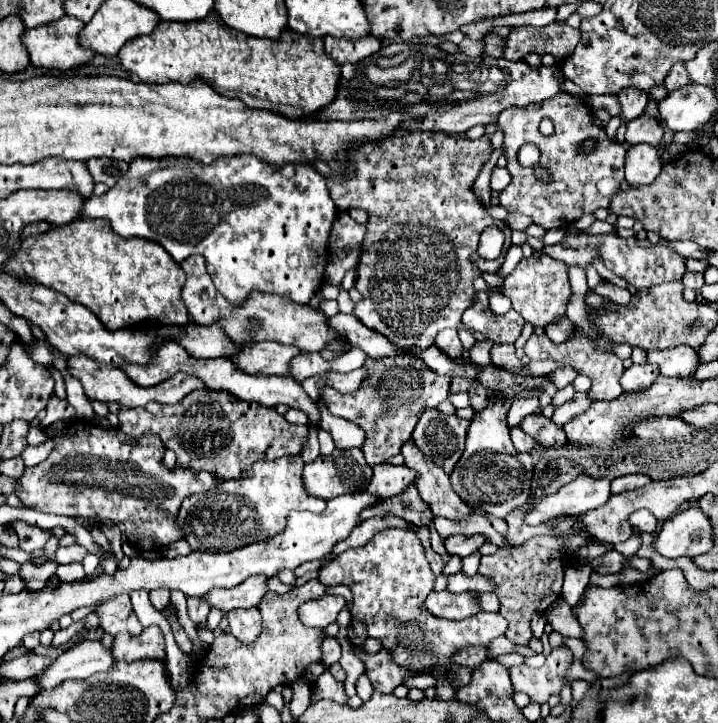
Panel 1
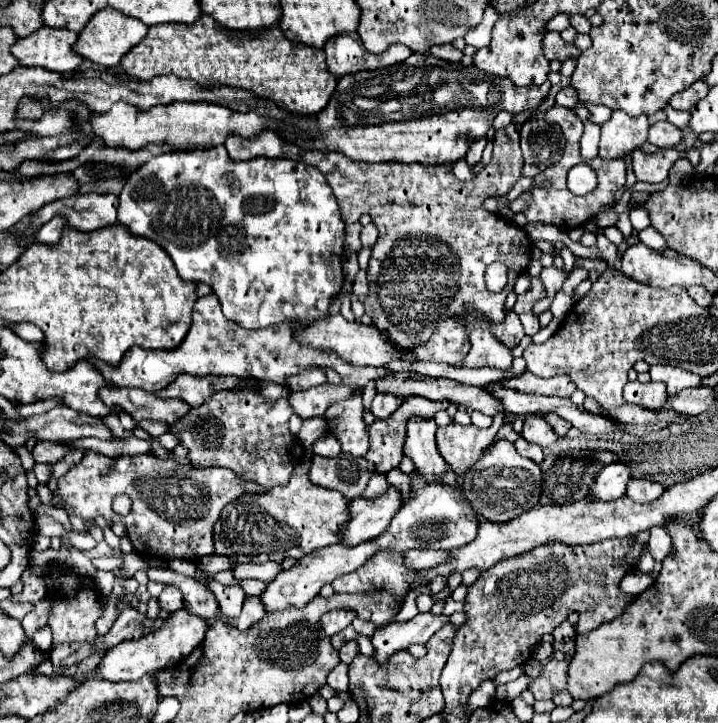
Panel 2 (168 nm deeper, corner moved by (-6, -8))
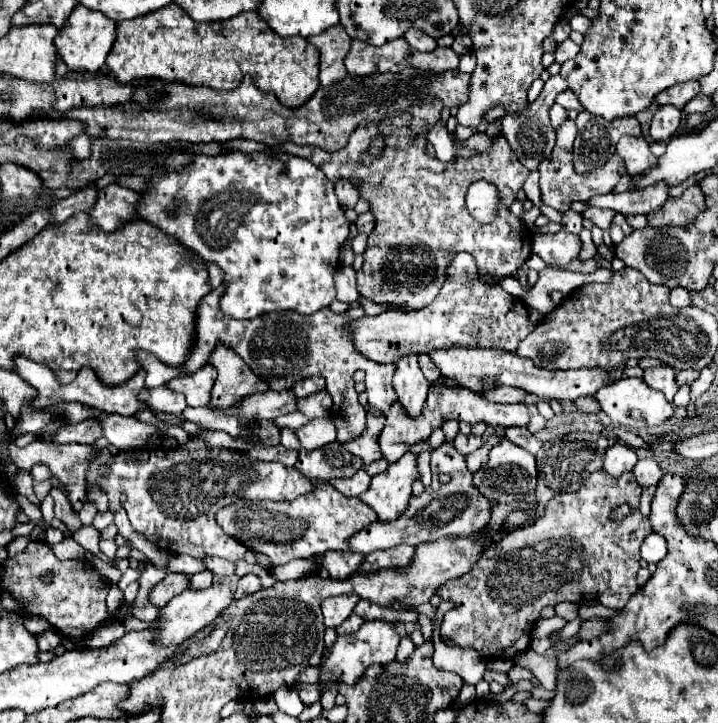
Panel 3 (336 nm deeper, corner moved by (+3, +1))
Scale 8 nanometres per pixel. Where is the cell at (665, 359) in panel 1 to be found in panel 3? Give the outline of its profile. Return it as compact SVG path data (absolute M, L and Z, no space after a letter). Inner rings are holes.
M665 366L665 368L647 368L645 376L643 376L643 382L649 384L649 388L653 388L653 390L663 392L669 402L673 402L673 396L679 390L679 386L675 384L675 372L669 366Z

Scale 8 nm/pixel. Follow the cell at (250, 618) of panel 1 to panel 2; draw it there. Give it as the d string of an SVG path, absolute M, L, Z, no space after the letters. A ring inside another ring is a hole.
M246 597L242 613L236 619L236 629L242 629L242 631L252 629L254 625L258 625L258 621L262 621L264 613L266 613L266 609L258 597Z

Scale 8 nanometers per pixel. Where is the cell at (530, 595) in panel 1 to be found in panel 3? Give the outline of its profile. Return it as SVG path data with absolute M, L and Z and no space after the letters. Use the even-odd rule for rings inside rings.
M601 470L593 472L577 492L553 498L545 514L535 524L515 530L487 546L467 574L449 580L437 590L441 600L453 604L443 618L441 636L453 638L457 646L469 646L479 654L489 654L489 658L513 658L529 648L531 630L545 606L555 606L557 602L599 602L607 608L625 608L639 588L635 580L639 570L639 546L645 536L653 532L649 518L639 512L639 498L641 486L637 484L633 472L605 476ZM621 504L629 504L633 512L625 516L625 520L613 520L611 512Z

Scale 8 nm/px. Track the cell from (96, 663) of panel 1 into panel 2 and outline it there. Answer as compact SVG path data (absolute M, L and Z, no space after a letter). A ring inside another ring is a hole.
M180 609L180 611L172 613L172 617L164 623L164 627L158 633L154 633L154 635L148 633L142 639L122 641L116 647L108 649L96 667L98 677L108 679L108 681L136 681L146 673L166 669L170 659L182 659L182 657L190 655L190 651L194 651L202 643L204 633L206 633L206 621Z

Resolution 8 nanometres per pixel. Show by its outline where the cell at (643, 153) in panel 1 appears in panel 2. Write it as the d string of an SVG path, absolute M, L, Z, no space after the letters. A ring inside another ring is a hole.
M640 149L632 151L632 165L638 181L660 183L668 177L668 171L676 159L684 157L684 151L678 149L660 149L654 155L646 155Z

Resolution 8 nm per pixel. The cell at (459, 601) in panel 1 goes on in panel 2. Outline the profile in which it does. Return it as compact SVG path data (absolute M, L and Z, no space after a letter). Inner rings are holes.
M418 613L406 623L392 623L384 629L376 629L372 637L372 645L376 651L374 659L378 663L384 663L392 653L400 649L408 649L414 643L426 643L446 623L450 623L448 615Z

